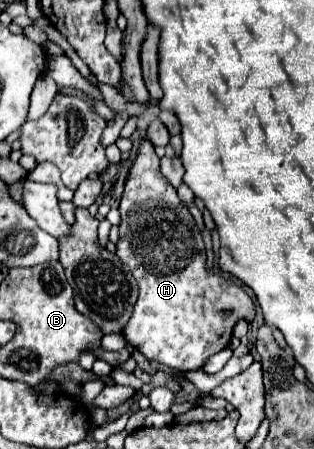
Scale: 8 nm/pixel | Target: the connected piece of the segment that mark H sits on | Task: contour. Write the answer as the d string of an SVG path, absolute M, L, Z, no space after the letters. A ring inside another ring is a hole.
M141 139L137 157L129 167L119 211L121 237L117 243L117 257L131 269L131 275L135 277L139 287L139 297L133 307L133 315L123 329L125 339L129 339L133 347L139 349L147 359L157 359L169 369L177 369L183 373L201 369L211 355L229 347L233 325L239 319L251 321L255 317L255 305L251 297L239 285L235 285L235 281L225 279L223 275L205 267L207 255L203 237L199 235L199 229L189 209L179 201L177 191L171 187L171 183L167 183L167 179L163 179L159 171L159 157L155 155L149 139ZM223 309L231 309L231 317L221 317Z

